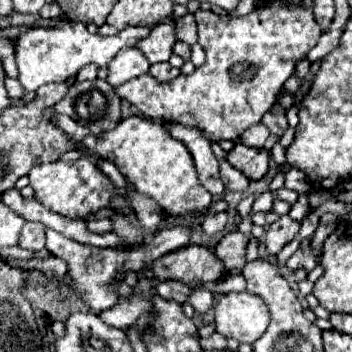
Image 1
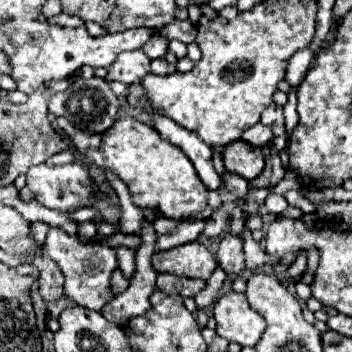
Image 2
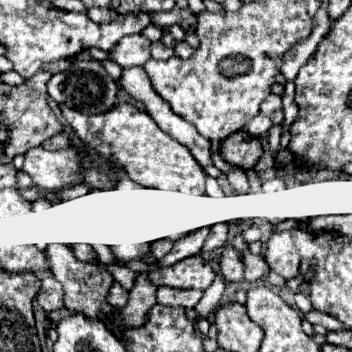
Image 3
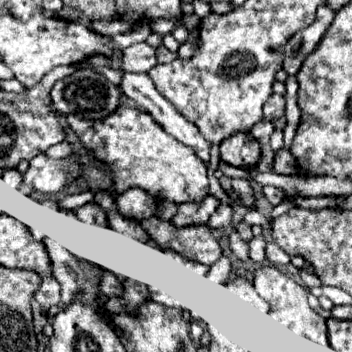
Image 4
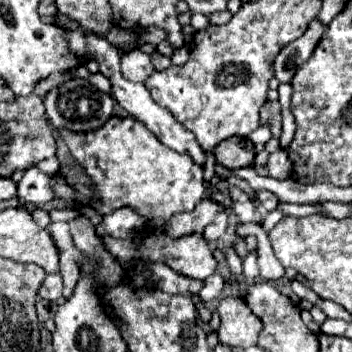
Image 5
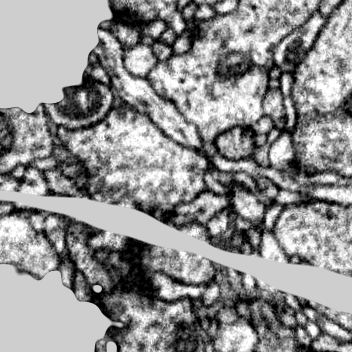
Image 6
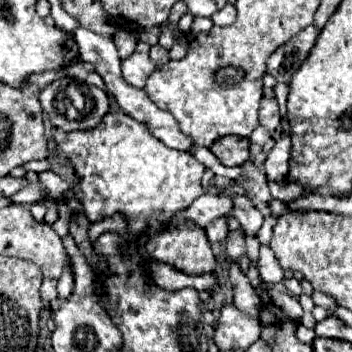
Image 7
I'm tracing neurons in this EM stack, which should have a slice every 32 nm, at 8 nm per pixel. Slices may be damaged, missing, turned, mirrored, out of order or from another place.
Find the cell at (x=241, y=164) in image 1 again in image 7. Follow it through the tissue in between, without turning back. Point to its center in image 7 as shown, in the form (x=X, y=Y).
(x=232, y=151)

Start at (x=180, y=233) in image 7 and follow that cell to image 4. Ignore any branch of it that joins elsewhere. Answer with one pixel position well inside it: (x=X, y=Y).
(x=199, y=244)

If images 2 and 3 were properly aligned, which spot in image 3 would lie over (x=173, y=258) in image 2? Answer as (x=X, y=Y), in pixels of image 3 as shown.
(x=173, y=275)

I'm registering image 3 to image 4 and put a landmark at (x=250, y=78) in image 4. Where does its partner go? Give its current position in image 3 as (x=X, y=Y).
(x=246, y=80)

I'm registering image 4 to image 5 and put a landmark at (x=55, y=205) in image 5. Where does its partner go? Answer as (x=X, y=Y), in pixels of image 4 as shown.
(x=61, y=192)

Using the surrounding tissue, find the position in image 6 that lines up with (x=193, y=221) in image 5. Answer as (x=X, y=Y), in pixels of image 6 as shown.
(x=195, y=215)

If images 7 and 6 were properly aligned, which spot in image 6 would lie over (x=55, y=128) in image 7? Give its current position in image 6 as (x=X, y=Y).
(x=56, y=126)

